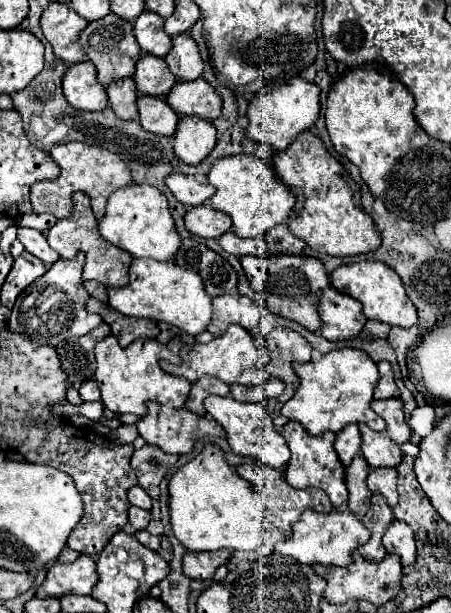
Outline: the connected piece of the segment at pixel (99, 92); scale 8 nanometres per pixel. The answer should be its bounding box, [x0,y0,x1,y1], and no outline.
[63,62,107,112]

